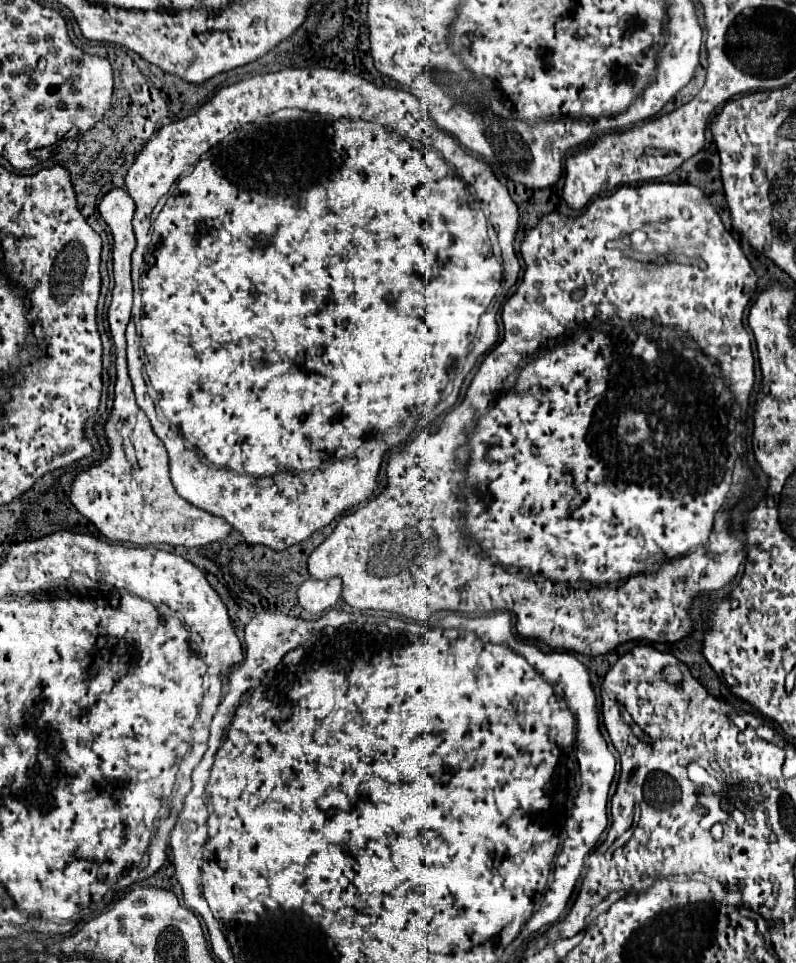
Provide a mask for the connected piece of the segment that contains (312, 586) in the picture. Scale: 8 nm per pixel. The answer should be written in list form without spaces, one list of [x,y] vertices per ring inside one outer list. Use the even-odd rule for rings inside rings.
[[[308,578],[298,588],[298,602],[306,612],[320,614],[332,608],[340,600],[340,590],[342,590],[342,580],[338,578],[330,578],[330,580]]]

